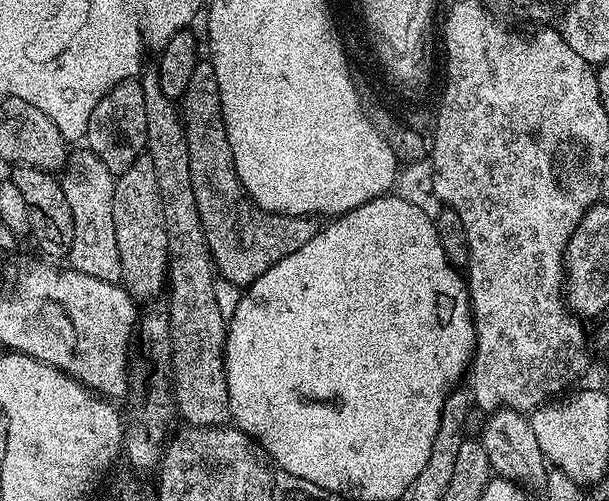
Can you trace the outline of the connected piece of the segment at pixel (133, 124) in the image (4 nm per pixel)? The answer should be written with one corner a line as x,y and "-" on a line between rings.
140,79
119,82
102,95
99,106
91,110
91,122
87,122
84,139
87,141
89,151
94,152
103,162
103,166
107,166
114,174
127,170
127,166
131,166
135,158
143,155
149,139
147,138
147,110
143,106

